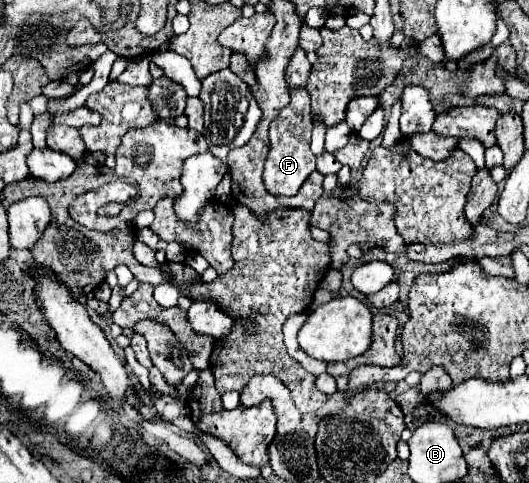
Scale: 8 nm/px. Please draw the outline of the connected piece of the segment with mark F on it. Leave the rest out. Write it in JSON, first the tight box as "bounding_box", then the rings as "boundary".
{"bounding_box":[263,89,315,195],"boundary":[[[289,89],[291,93],[291,103],[283,109],[283,113],[277,117],[277,121],[271,123],[269,129],[269,139],[271,139],[271,149],[265,159],[265,171],[263,171],[263,183],[265,189],[271,195],[297,195],[299,187],[305,183],[305,179],[315,171],[315,155],[309,149],[311,143],[311,97],[307,89]]]}

